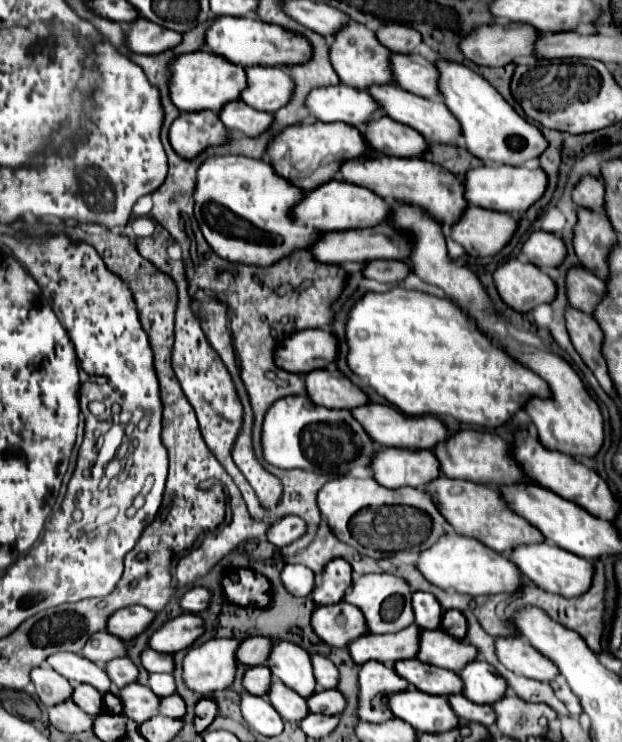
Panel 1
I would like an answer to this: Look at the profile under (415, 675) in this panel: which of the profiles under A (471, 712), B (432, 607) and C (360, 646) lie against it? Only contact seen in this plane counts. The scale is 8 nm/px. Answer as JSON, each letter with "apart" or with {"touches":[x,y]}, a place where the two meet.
{"A":{"touches":[454,694]},"B":"apart","C":{"touches":[404,659]}}

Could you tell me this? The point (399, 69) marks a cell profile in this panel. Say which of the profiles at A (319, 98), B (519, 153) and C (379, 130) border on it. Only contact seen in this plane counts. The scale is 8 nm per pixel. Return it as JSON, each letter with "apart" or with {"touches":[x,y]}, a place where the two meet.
{"A":"apart","B":{"touches":[438,79]},"C":"apart"}

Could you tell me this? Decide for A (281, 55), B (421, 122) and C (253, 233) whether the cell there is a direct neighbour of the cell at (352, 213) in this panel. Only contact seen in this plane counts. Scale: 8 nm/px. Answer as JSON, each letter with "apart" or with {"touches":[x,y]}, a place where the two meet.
{"A":"apart","B":"apart","C":{"touches":[300,221]}}

